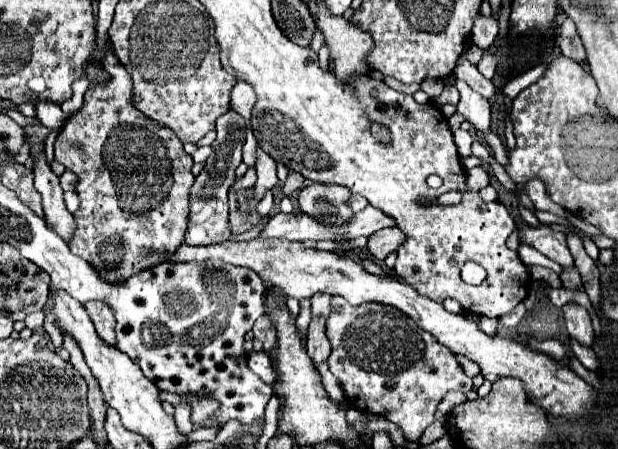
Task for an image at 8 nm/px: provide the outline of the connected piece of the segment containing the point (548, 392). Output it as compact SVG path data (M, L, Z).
M255 238L251 242L225 242L221 246L185 246L181 244L177 254L161 254L167 262L187 262L187 260L211 260L219 258L223 262L231 262L235 266L247 266L261 276L265 284L277 286L283 290L287 298L311 298L313 294L329 294L341 296L351 306L359 306L365 302L379 302L401 310L409 316L421 330L427 330L435 336L437 342L447 346L453 354L461 354L473 360L485 380L495 382L497 378L519 378L531 402L541 406L543 410L557 414L557 416L581 416L593 410L595 390L585 384L571 368L557 364L555 358L543 352L535 352L529 346L501 338L501 336L487 336L477 322L467 318L465 314L451 314L443 308L443 304L433 302L427 296L417 294L409 284L393 278L393 276L375 276L363 270L359 262L353 258L341 258L333 252L323 252L317 248L307 248L301 242L289 242L279 238Z

